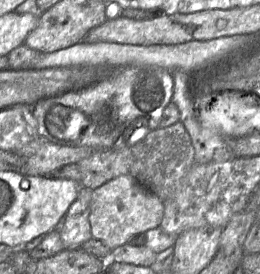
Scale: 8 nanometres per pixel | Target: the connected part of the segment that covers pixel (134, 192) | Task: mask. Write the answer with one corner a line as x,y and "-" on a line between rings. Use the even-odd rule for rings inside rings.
120,175
92,190
89,222
92,238
104,242
110,250
127,244
135,234
160,226
165,205
154,193
130,175

